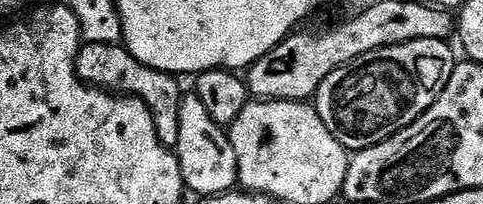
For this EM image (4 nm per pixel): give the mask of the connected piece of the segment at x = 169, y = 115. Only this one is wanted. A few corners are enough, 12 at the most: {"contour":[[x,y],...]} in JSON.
{"contour":[[81,43],[76,73],[91,87],[135,96],[175,149],[181,81],[120,44]]}

